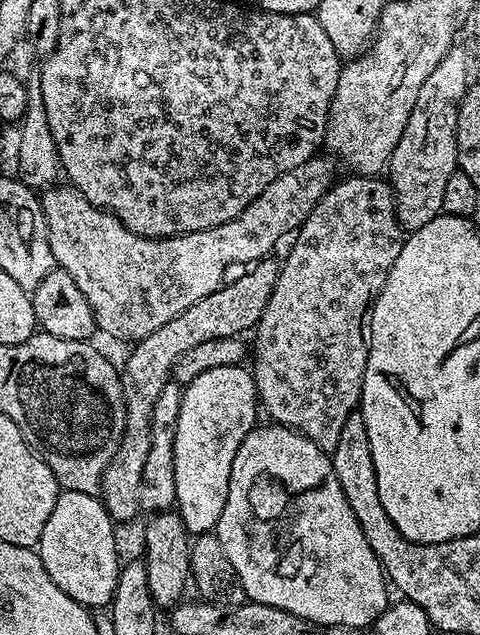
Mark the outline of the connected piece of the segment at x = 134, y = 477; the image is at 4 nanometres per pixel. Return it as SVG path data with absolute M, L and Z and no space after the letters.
M266 257L254 264L245 276L240 277L234 283L224 282L215 289L215 293L207 293L191 309L183 309L179 317L171 317L167 325L159 325L155 333L136 340L132 344L133 352L125 359L125 368L120 368L121 386L125 388L125 435L121 438L119 449L115 457L107 465L107 469L101 478L101 504L107 509L114 524L129 523L136 515L139 515L139 485L143 479L143 464L147 461L147 452L151 449L151 413L155 409L155 401L159 399L159 393L171 382L170 374L172 366L177 358L182 356L187 349L192 349L203 341L211 341L213 338L231 338L233 336L244 336L244 331L252 332L257 322L263 317L263 309L267 307L267 301L271 297L271 289L275 289L275 281L281 272L278 260Z

